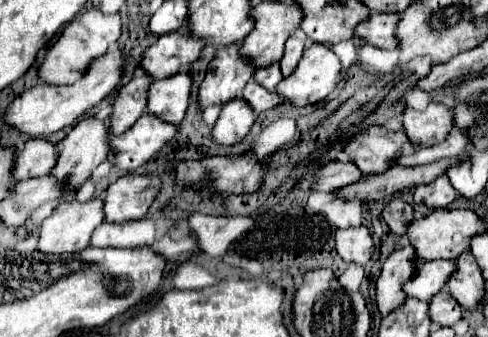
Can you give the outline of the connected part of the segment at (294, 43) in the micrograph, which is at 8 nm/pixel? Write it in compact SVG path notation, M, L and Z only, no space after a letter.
M289 38L287 44L285 44L285 54L281 58L281 72L283 76L289 76L301 62L303 58L303 48L305 48L305 42L299 40L299 38Z

